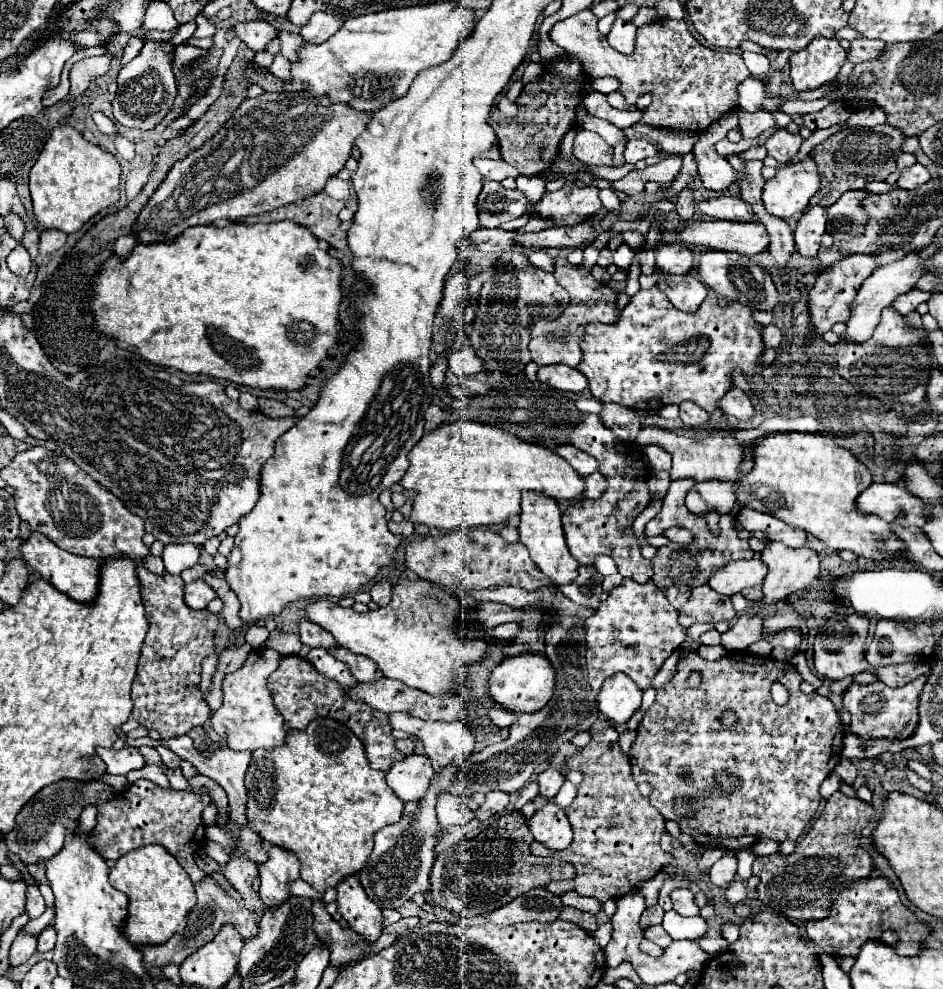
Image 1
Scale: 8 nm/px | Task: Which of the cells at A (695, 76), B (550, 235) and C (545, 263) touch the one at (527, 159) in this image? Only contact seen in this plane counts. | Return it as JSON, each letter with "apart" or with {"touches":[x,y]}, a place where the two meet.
{"A":{"touches":[580,62]},"B":"apart","C":"apart"}

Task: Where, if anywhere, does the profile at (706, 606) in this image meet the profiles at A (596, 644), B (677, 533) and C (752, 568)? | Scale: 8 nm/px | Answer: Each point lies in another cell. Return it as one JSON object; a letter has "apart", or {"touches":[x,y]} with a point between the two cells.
{"A":{"touches":[679,622]},"B":"apart","C":{"touches":[717,592]}}

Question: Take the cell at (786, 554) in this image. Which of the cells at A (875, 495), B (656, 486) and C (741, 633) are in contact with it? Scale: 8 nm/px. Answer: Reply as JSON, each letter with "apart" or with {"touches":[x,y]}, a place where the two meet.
{"A":"apart","B":"apart","C":{"touches":[756,614]}}

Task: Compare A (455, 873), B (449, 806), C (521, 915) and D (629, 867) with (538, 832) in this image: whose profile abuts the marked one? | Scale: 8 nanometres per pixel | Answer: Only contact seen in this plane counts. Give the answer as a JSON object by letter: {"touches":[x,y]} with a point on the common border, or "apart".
{"A":{"touches":[529,830]},"B":"apart","C":"apart","D":{"touches":[570,841]}}

